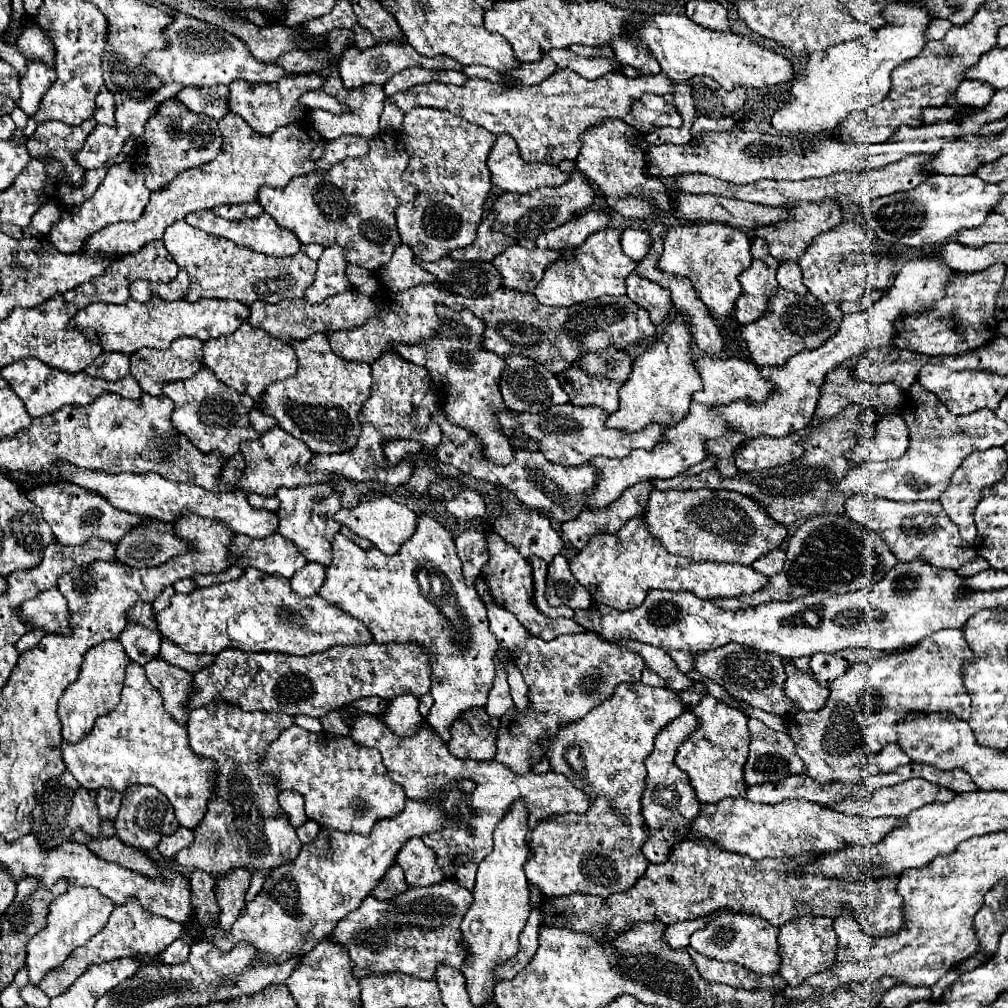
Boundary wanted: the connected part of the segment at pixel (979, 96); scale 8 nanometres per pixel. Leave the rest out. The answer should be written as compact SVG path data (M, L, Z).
M964 79L960 83L960 87L956 89L954 97L964 107L970 107L970 109L978 107L978 109L982 109L990 101L992 93L994 93L994 87L984 87L984 83L976 83L976 81Z

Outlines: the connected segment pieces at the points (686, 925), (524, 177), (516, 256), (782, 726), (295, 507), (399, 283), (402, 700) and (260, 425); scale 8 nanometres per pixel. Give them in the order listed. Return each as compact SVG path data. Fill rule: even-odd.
M722 907L722 909L718 909L718 911L714 911L714 913L706 915L706 917L700 917L700 919L694 919L694 921L676 923L676 925L668 927L668 931L666 931L666 941L668 941L668 945L674 947L674 949L680 949L680 947L684 949L684 947L688 947L690 935L692 935L694 931L698 931L698 929L704 929L704 925L708 925L708 923L712 921L712 917L722 915L722 913L732 913L732 909Z
M502 133L496 137L488 157L488 169L492 185L504 193L530 193L538 187L552 187L568 179L566 173L560 173L558 167L548 163L526 163L520 157L516 141Z
M512 245L504 253L500 253L494 259L496 269L504 277L502 287L508 289L520 289L520 291L534 291L538 281L544 275L544 269L554 263L554 259L564 257L570 259L574 255L572 249L562 249L562 251L544 251L544 249L534 249L528 251L522 245Z
M741 702L740 704L744 709L745 714L748 715L748 717L760 719L762 722L765 723L766 726L776 731L787 730L787 724L785 720L783 720L781 717L778 717L772 713L767 713L760 709L754 708L745 702Z
M316 483L316 485L300 485L294 489L280 487L276 491L276 497L280 499L280 509L276 511L276 517L278 517L276 533L284 535L284 539L292 541L308 561L328 565L332 561L330 543L342 527L334 519L334 515L342 509L342 501L340 501L340 495L336 491L336 485Z
M404 243L400 247L396 247L390 263L380 267L376 273L380 273L378 279L394 293L400 293L400 291L416 287L416 285L434 285L434 287L444 289L444 285L440 285L436 279L432 279L432 275L416 263L412 249L408 249L408 245L404 245Z
M398 695L390 699L388 711L382 715L382 719L392 727L396 735L412 735L418 729L418 723L422 721L422 715L418 711L418 697L412 695Z
M256 407L248 413L248 419L250 419L250 425L252 425L258 433L264 433L264 429L272 429L272 425L276 425L276 421L270 419L270 415L262 415Z

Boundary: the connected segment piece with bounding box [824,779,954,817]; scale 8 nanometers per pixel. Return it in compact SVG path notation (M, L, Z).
M910 779L910 781L904 781L904 783L892 785L892 787L878 789L868 801L866 799L850 799L848 797L848 799L842 799L838 803L824 805L824 807L836 809L836 811L848 813L848 815L860 815L860 817L906 817L914 809L920 809L920 807L930 805L930 803L936 803L936 801L948 803L948 801L952 801L952 797L954 797L954 791L948 791L944 787L932 785L926 779Z

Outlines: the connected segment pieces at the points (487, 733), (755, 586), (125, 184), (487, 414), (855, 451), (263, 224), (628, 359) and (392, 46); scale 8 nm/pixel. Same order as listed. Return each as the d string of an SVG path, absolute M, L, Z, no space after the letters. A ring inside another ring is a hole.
M484 707L464 711L450 727L448 751L458 759L492 759L496 753L498 723L500 719L490 717Z
M644 517L630 519L616 535L594 535L590 543L570 559L570 571L580 585L588 589L596 603L610 605L618 611L630 611L642 605L648 589L690 591L700 599L752 595L768 587L770 579L752 571L750 565L738 563L694 563L684 557L668 555L666 549L648 533Z
M130 161L110 165L108 173L106 173L106 179L100 183L96 193L88 201L84 201L80 205L60 207L62 217L60 217L58 223L52 225L52 229L48 233L48 239L62 253L82 251L82 241L86 239L86 235L92 235L92 233L96 233L98 229L102 229L110 223L136 221L142 215L144 207L148 205L148 195L150 195L150 191L144 185L144 173L142 173L140 165L134 165Z
M438 303L436 315L440 319L444 319L444 323L454 321L458 325L464 325L466 335L458 335L456 329L452 329L450 325L444 325L442 329L438 329L438 333L434 337L422 341L420 345L396 343L394 351L400 353L410 363L416 363L416 365L428 369L434 383L438 387L442 387L446 393L450 393L450 405L444 405L444 413L450 419L450 423L454 423L466 431L472 431L472 435L482 441L480 451L488 461L492 461L496 465L508 465L514 459L516 451L508 443L508 437L504 435L502 425L496 417L500 411L506 409L506 405L502 401L502 393L500 393L500 377L502 377L502 371L506 369L506 359L492 351L486 351L482 347L484 321L478 319L470 309L452 311L450 307Z
M896 413L882 417L876 423L876 435L870 439L860 439L860 443L848 449L844 457L852 465L860 465L866 461L888 461L904 455L908 445L910 445L908 425L902 419L902 415Z
M194 211L192 215L186 217L186 221L192 225L192 227L200 227L202 231L210 233L210 235L216 235L216 237L226 237L226 239L232 239L234 243L238 245L244 245L252 251L260 251L260 253L266 253L266 255L274 255L274 257L288 257L288 255L296 255L300 251L300 239L286 227L280 227L270 215L266 213L260 213L256 215L254 219L242 219L242 221L228 221L228 219L222 219L218 215L214 215L212 211Z
M608 347L602 355L584 353L572 363L572 367L582 369L586 375L606 377L614 383L626 383L632 365L634 365L634 355L630 355L628 351L620 351L616 347Z
M388 41L388 43L378 43L370 49L356 49L356 47L348 47L344 53L342 53L342 59L340 59L340 77L342 77L342 83L344 87L348 89L356 89L356 87L362 87L364 83L378 83L378 85L384 85L392 75L400 73L402 69L408 69L408 67L424 67L424 69L458 69L462 67L456 59L448 57L448 55L438 55L438 57L424 57L420 53L416 53L416 49L412 49L410 43L394 43L394 41Z

